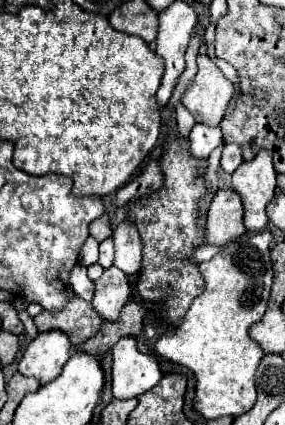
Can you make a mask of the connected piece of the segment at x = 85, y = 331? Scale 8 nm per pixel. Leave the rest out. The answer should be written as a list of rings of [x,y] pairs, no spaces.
[[[72,296],[60,312],[42,310],[34,316],[34,322],[40,332],[62,330],[70,336],[72,346],[80,346],[102,330],[104,320],[94,312],[94,308],[90,308],[90,302],[80,296]]]

